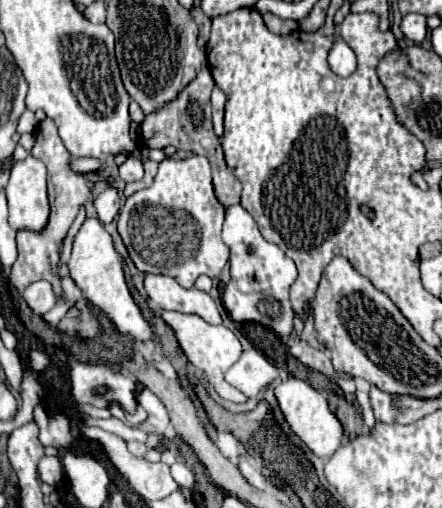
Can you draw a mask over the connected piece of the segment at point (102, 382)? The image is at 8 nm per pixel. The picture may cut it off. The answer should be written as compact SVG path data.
M76 362L70 370L70 396L76 402L94 404L98 408L106 408L110 402L118 402L126 412L134 412L134 392L134 378L122 370L82 362Z

